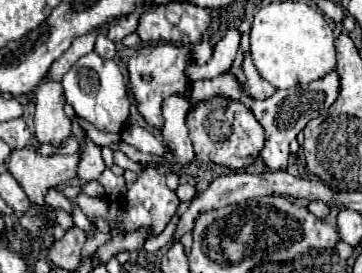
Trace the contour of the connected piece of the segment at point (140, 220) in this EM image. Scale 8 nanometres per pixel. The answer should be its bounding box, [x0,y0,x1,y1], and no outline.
[74,164,178,238]

